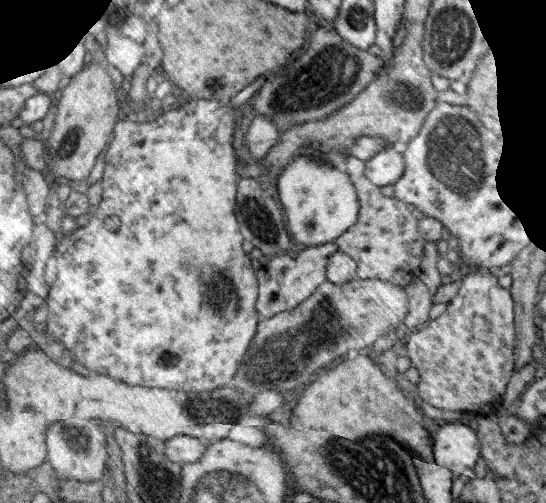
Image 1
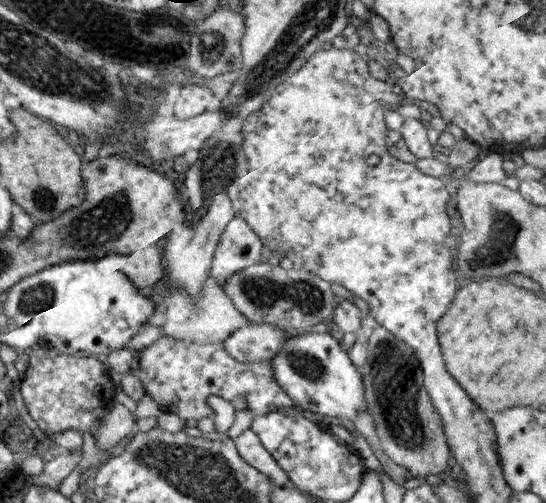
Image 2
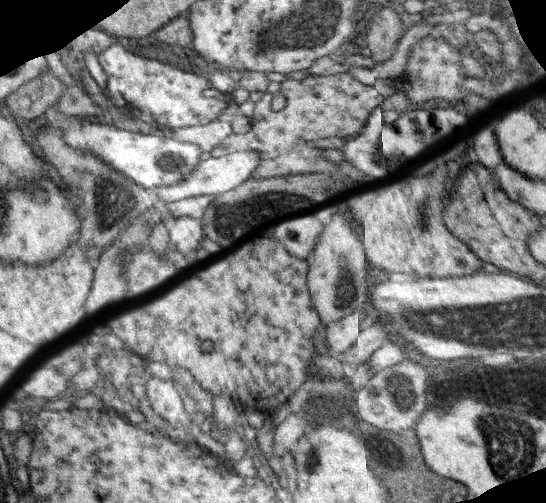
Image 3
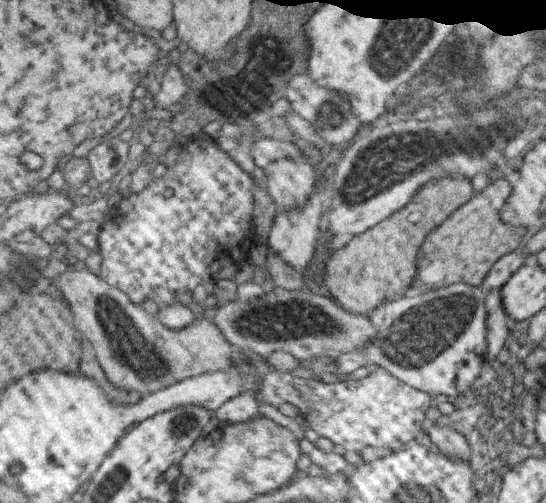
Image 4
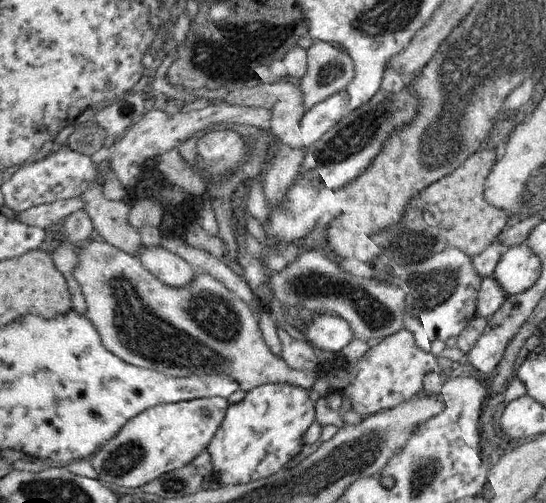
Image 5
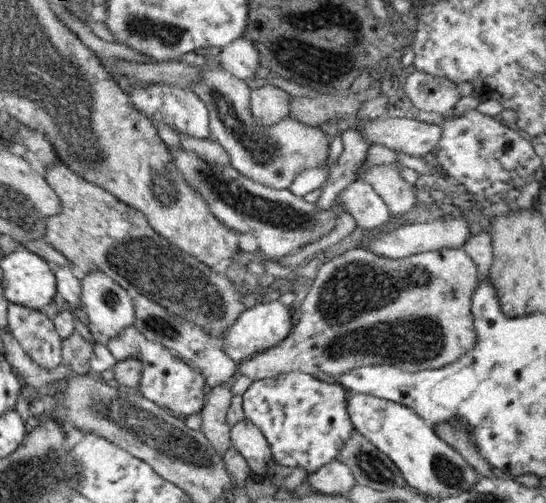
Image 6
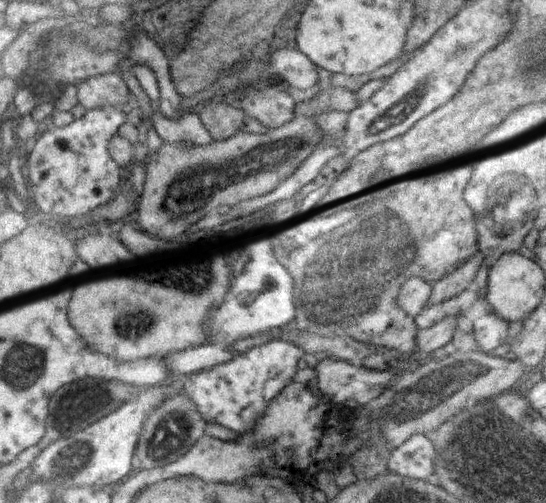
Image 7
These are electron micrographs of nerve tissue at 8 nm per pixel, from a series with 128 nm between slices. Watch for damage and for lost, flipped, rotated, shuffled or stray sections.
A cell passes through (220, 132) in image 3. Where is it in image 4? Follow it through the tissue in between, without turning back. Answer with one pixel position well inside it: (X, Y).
(243, 408)

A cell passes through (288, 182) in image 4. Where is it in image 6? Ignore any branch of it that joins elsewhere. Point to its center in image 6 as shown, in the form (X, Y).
(267, 105)

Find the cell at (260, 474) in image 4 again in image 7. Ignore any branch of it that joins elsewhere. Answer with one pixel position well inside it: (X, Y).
(236, 396)

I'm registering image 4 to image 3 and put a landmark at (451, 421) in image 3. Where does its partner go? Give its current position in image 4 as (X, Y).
(362, 57)

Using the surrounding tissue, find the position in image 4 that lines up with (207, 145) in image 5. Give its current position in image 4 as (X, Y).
(194, 183)

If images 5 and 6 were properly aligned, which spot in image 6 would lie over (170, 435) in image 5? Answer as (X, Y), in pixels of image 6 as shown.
(389, 426)

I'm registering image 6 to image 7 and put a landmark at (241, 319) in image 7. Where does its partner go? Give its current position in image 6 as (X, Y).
(301, 347)

